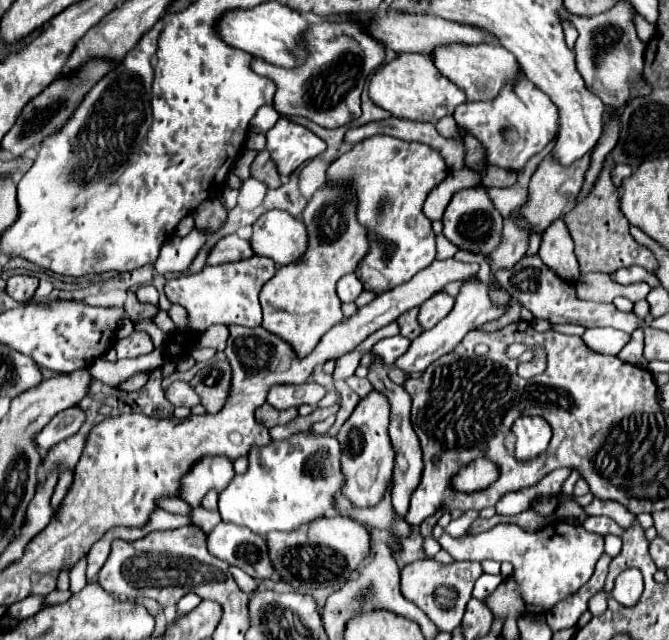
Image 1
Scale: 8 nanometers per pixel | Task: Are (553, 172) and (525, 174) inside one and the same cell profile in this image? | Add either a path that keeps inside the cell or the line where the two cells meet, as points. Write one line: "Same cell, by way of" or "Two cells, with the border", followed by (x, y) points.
Two cells, with the border (517, 213), (522, 204), (526, 203), (528, 186), (533, 173), (535, 173), (540, 162), (546, 156), (549, 156)

